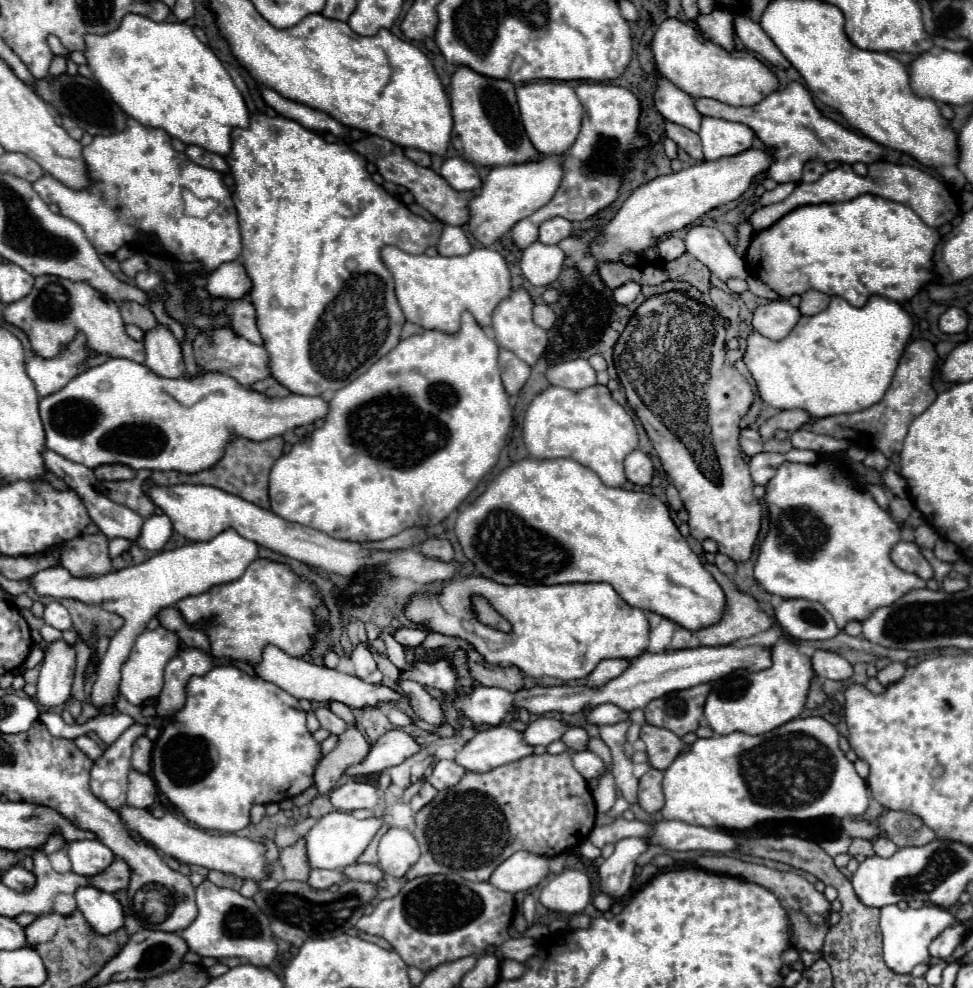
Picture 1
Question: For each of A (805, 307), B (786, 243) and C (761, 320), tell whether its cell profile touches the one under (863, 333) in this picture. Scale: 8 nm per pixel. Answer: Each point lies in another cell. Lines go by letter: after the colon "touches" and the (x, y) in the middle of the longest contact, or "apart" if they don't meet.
A: touches (819, 312)
B: touches (867, 300)
C: touches (772, 339)

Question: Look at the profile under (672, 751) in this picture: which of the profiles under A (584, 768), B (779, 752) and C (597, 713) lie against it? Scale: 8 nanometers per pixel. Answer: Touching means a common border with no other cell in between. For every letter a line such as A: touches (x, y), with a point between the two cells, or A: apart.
A: apart
B: touches (675, 758)
C: apart

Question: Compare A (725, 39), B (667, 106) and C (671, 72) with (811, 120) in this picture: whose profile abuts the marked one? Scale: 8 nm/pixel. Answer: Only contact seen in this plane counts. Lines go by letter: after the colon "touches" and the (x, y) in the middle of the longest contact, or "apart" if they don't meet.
A: apart
B: touches (698, 109)
C: touches (734, 105)

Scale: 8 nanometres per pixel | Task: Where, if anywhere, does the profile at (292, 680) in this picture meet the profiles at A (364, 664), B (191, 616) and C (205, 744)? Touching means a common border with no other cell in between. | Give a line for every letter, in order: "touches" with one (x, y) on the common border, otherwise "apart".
A: touches (356, 675)
B: touches (279, 649)
C: touches (279, 687)

